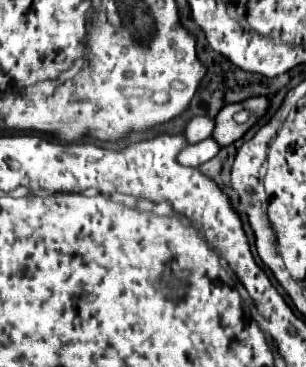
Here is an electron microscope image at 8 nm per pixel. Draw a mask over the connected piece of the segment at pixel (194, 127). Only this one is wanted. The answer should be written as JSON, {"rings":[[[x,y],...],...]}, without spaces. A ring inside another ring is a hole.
{"rings":[[[196,116],[188,122],[186,130],[184,130],[184,138],[188,140],[188,144],[196,144],[200,140],[206,140],[212,134],[214,128],[214,120],[208,116]]]}

